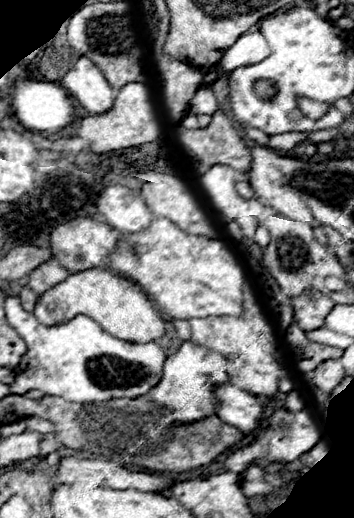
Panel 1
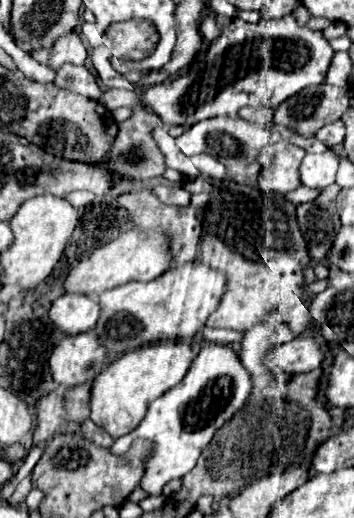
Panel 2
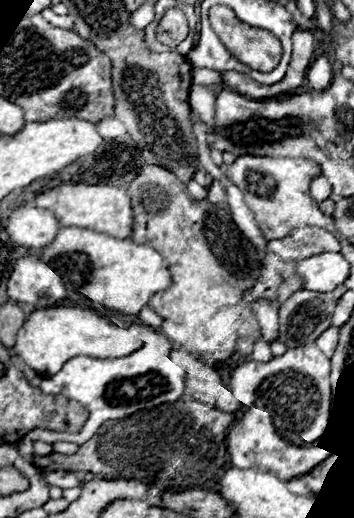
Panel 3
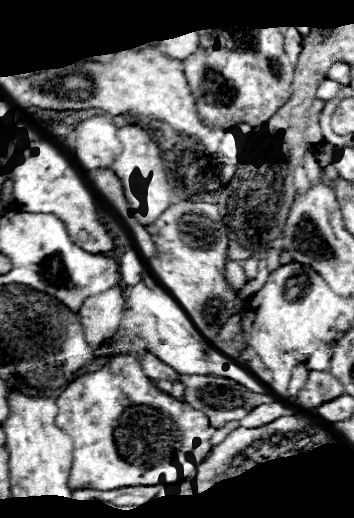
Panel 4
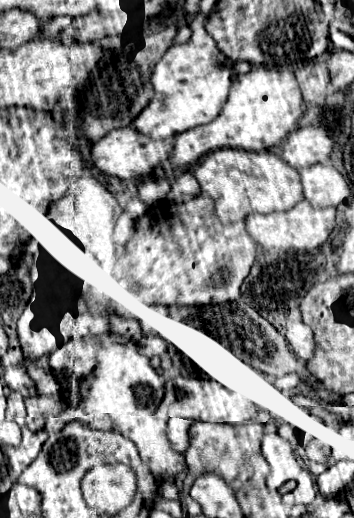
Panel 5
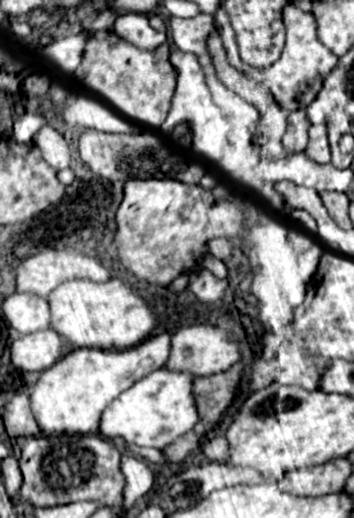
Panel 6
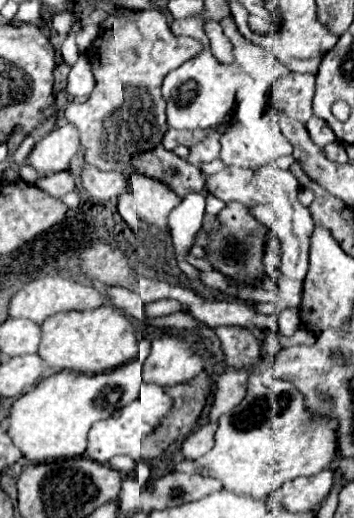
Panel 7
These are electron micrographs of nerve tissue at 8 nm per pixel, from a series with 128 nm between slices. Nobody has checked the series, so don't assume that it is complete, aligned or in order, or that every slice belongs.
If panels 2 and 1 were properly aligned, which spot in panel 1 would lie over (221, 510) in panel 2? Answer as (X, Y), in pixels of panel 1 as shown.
(46, 450)

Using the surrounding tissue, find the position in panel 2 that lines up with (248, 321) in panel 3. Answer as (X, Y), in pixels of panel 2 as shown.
(278, 266)

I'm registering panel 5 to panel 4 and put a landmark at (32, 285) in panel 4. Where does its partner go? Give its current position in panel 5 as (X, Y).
(148, 91)

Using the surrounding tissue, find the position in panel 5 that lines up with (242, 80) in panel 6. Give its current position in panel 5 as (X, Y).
(117, 457)

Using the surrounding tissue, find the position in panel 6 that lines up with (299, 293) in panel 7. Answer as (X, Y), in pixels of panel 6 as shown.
(305, 292)

